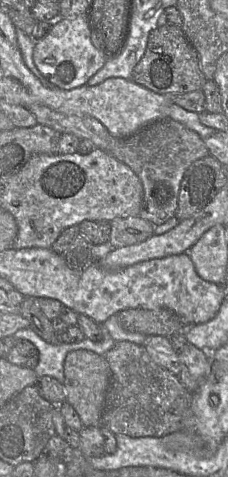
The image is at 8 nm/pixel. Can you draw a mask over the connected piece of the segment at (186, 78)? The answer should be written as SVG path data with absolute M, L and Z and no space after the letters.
M166 23L149 33L145 53L132 72L131 79L160 95L201 90L207 81L200 67L197 50L178 25Z

